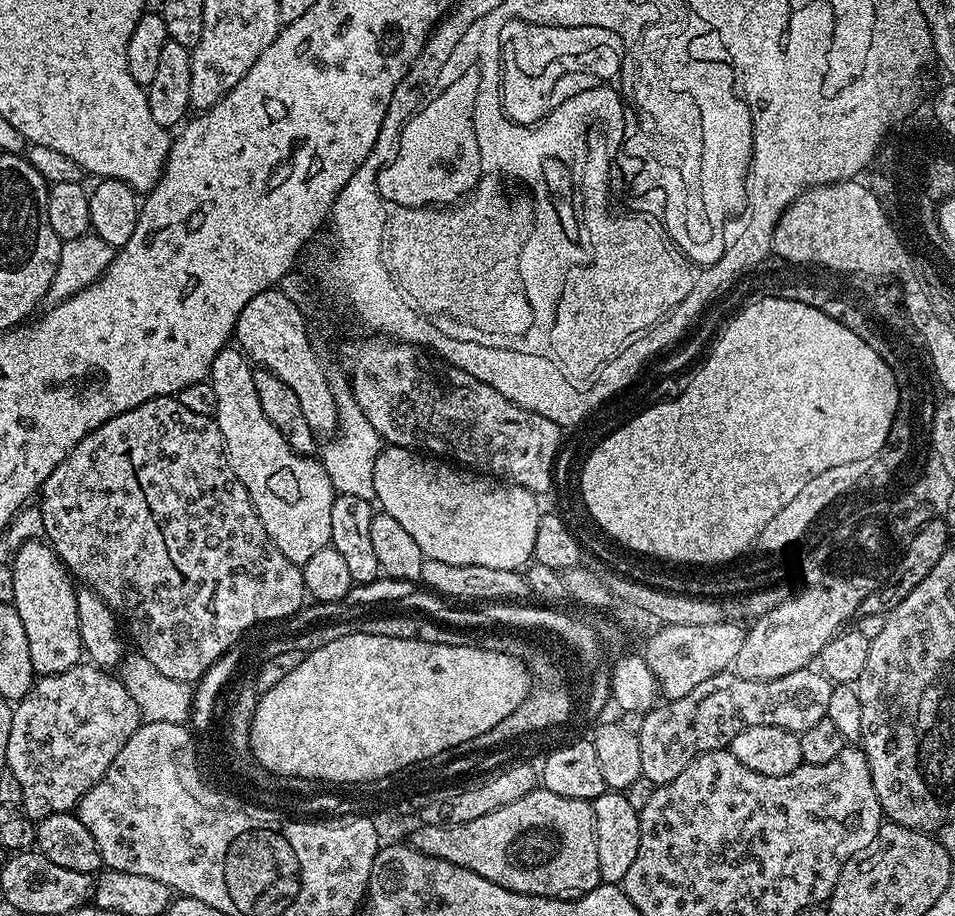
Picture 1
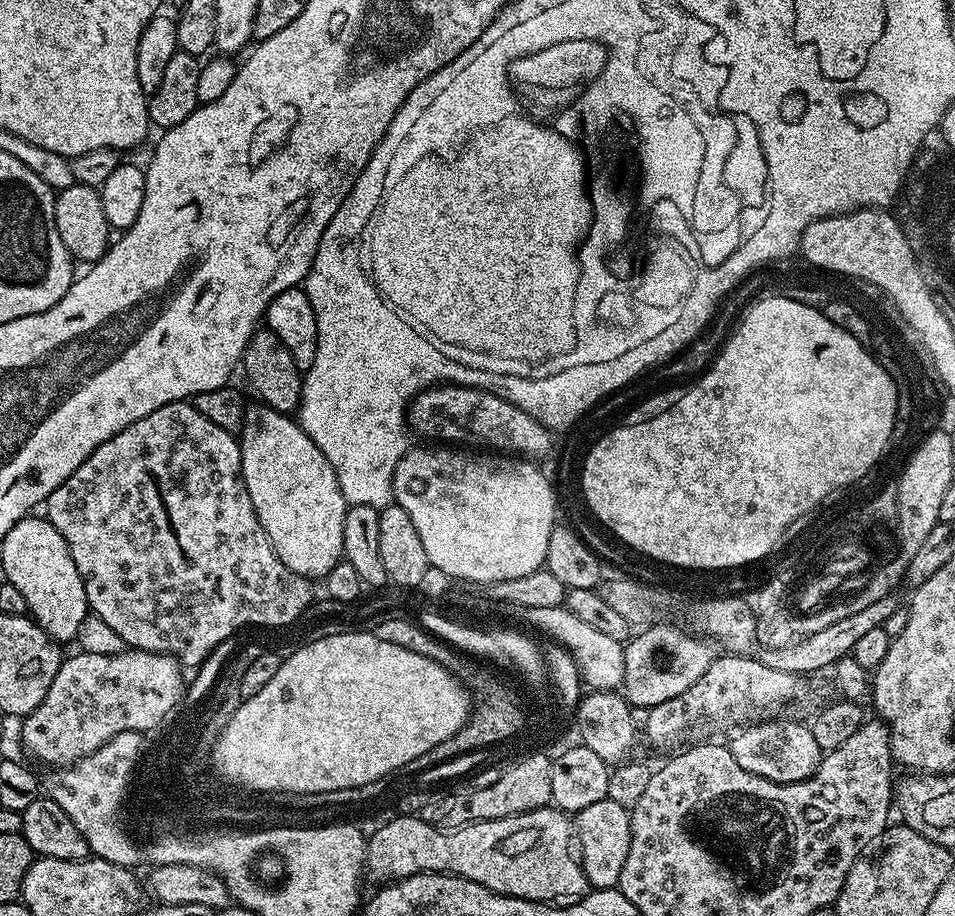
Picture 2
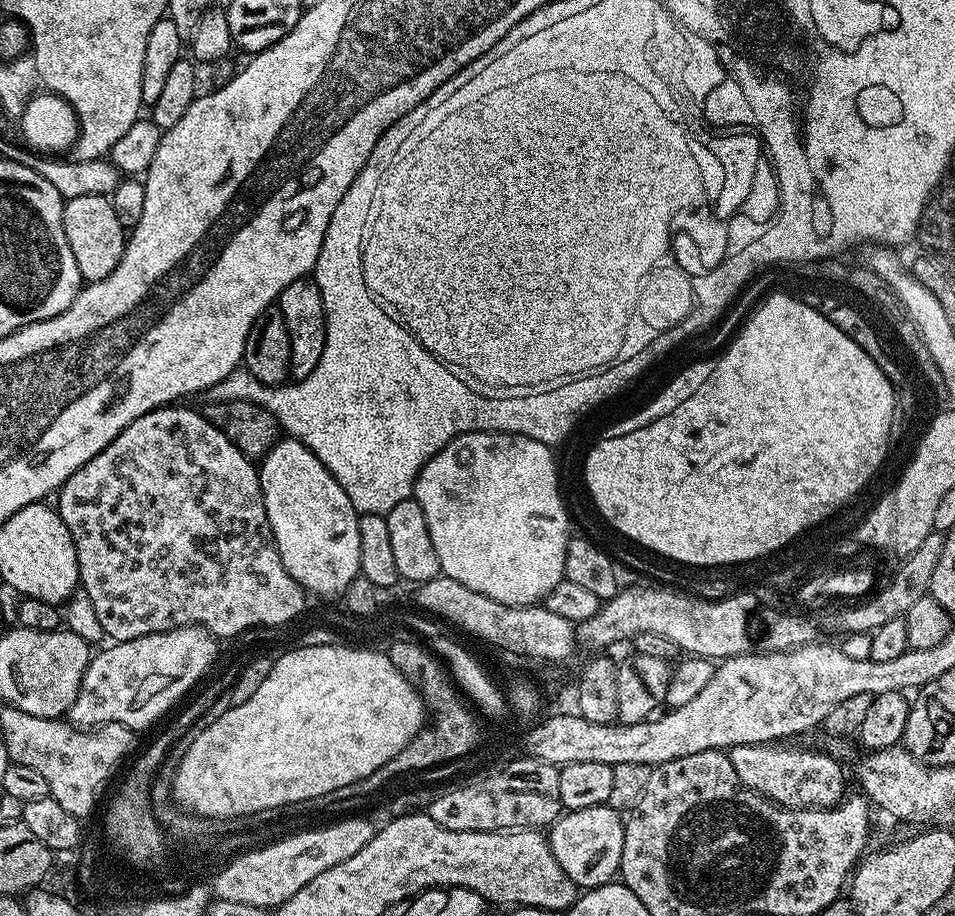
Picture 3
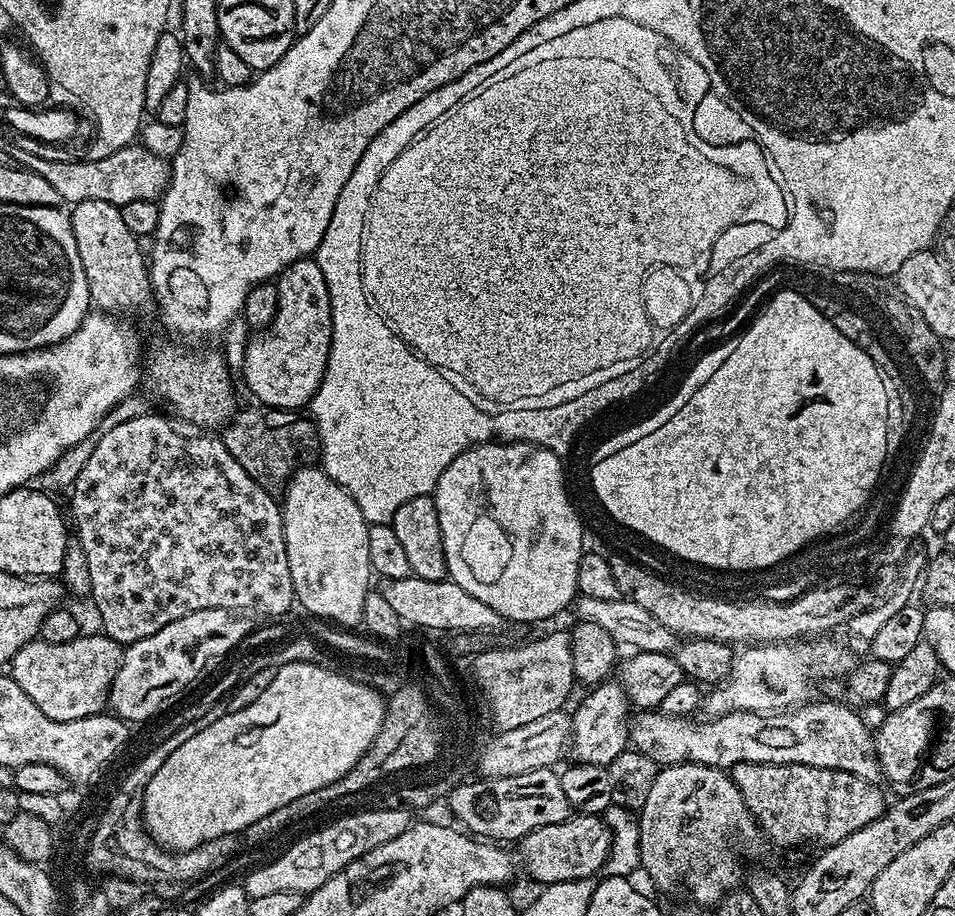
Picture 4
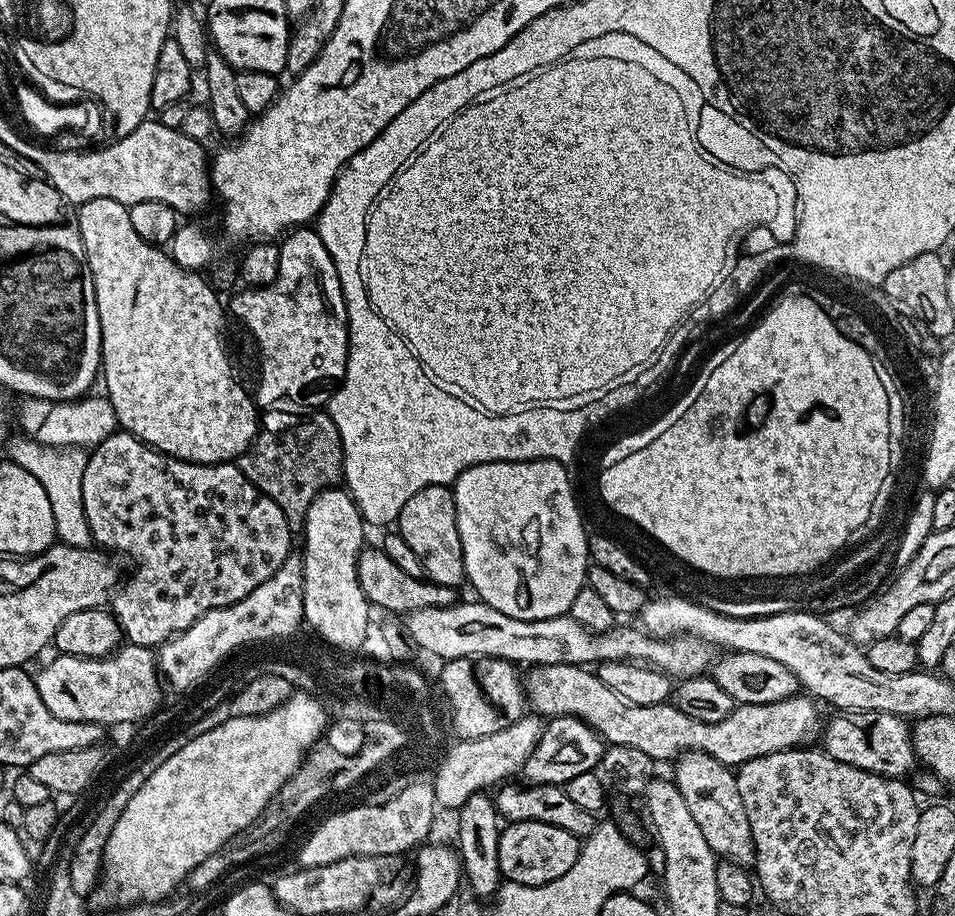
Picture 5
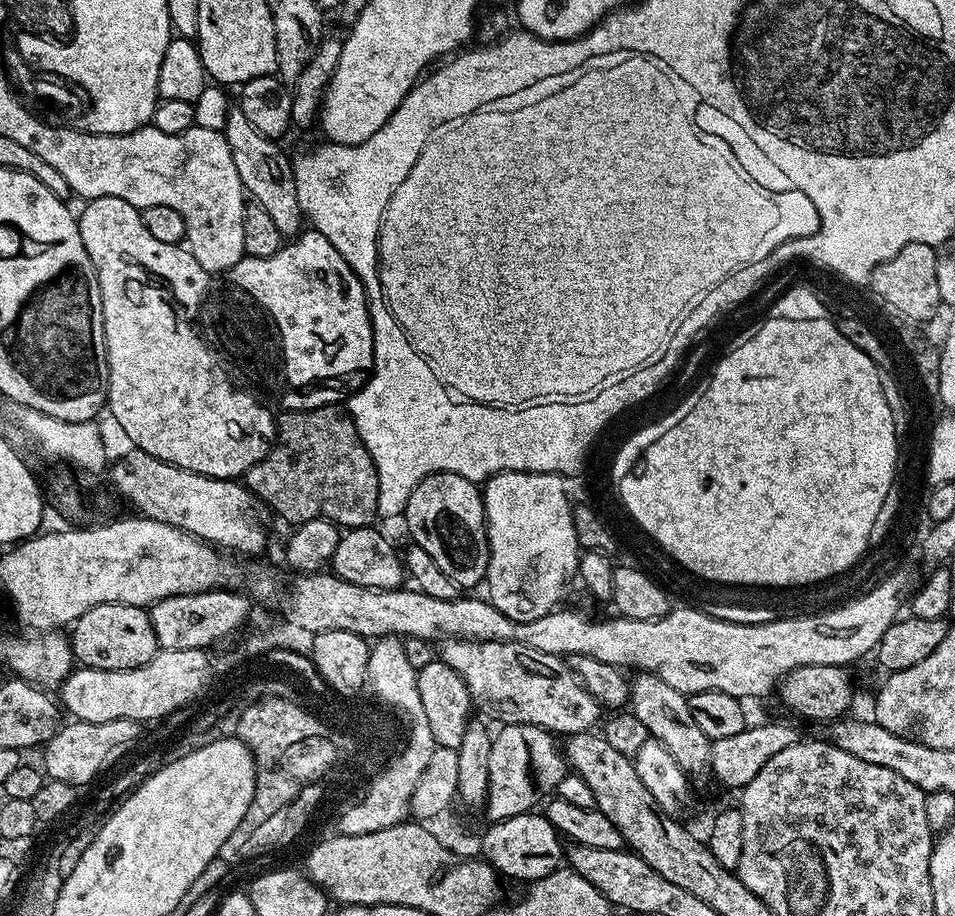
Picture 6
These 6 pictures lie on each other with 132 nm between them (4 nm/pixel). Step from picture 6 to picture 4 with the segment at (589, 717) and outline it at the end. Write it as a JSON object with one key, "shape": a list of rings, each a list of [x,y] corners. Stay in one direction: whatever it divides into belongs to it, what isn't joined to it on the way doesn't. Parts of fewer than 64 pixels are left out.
{"shape":[[[819,700],[775,714],[731,712],[725,716],[704,718],[701,724],[695,724],[697,721],[687,716],[667,716],[665,712],[659,710],[640,710],[630,720],[630,744],[635,751],[654,758],[658,766],[690,763],[731,770],[736,764],[742,762],[801,764],[815,768],[842,770],[863,780],[879,781],[882,773],[876,757],[873,729],[871,727],[868,729],[864,725],[864,720],[855,712],[857,711],[855,707],[847,708],[836,700]]]}

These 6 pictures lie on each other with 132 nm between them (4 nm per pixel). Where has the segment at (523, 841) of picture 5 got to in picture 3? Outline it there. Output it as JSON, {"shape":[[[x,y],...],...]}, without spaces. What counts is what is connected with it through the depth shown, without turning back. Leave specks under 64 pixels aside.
{"shape":[[[607,804],[590,806],[590,810],[565,811],[555,824],[547,829],[548,845],[558,858],[558,866],[576,884],[577,889],[587,890],[617,879],[622,862],[625,817]]]}

